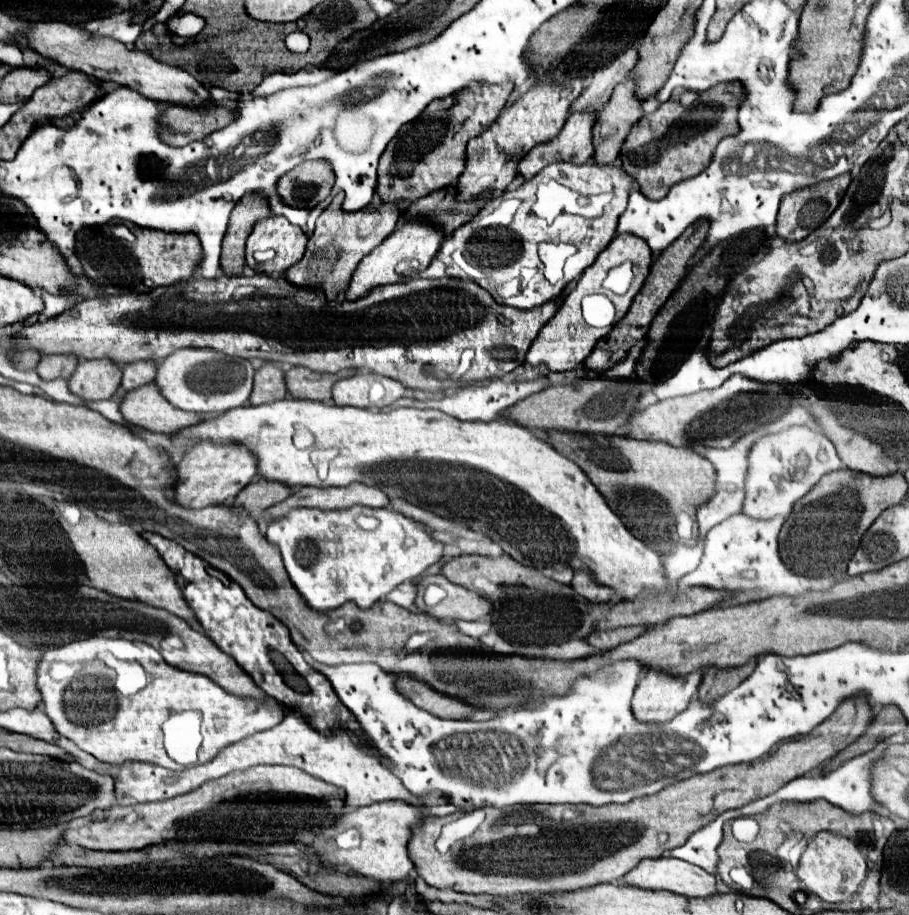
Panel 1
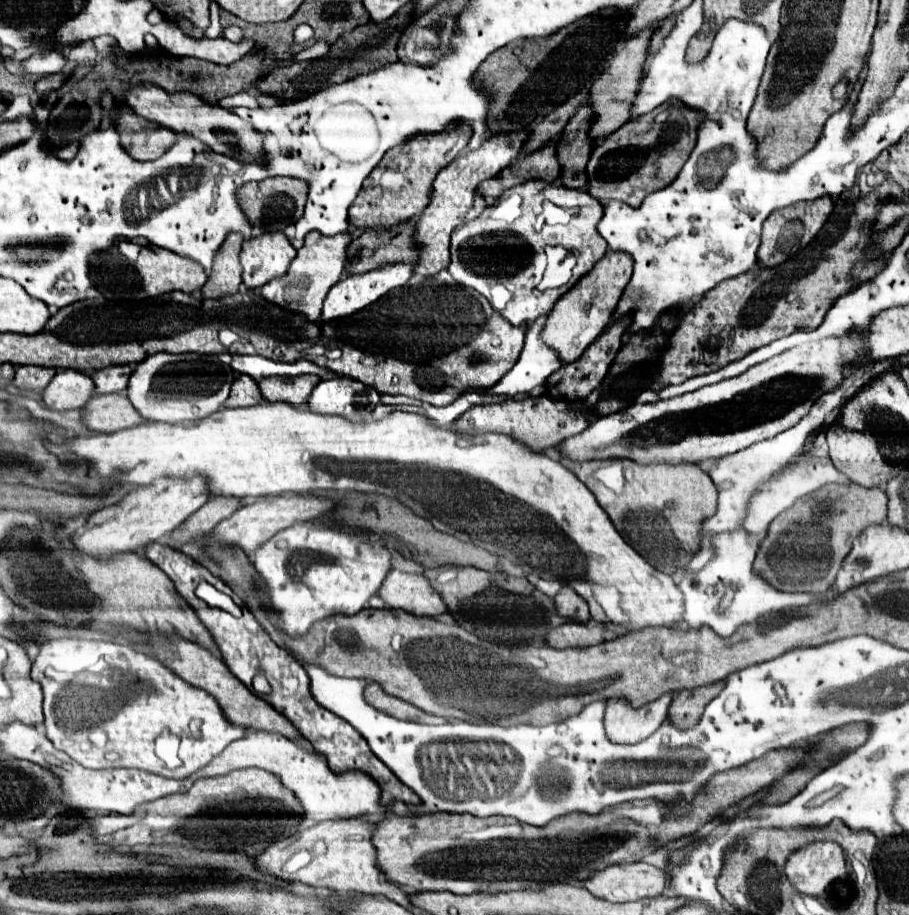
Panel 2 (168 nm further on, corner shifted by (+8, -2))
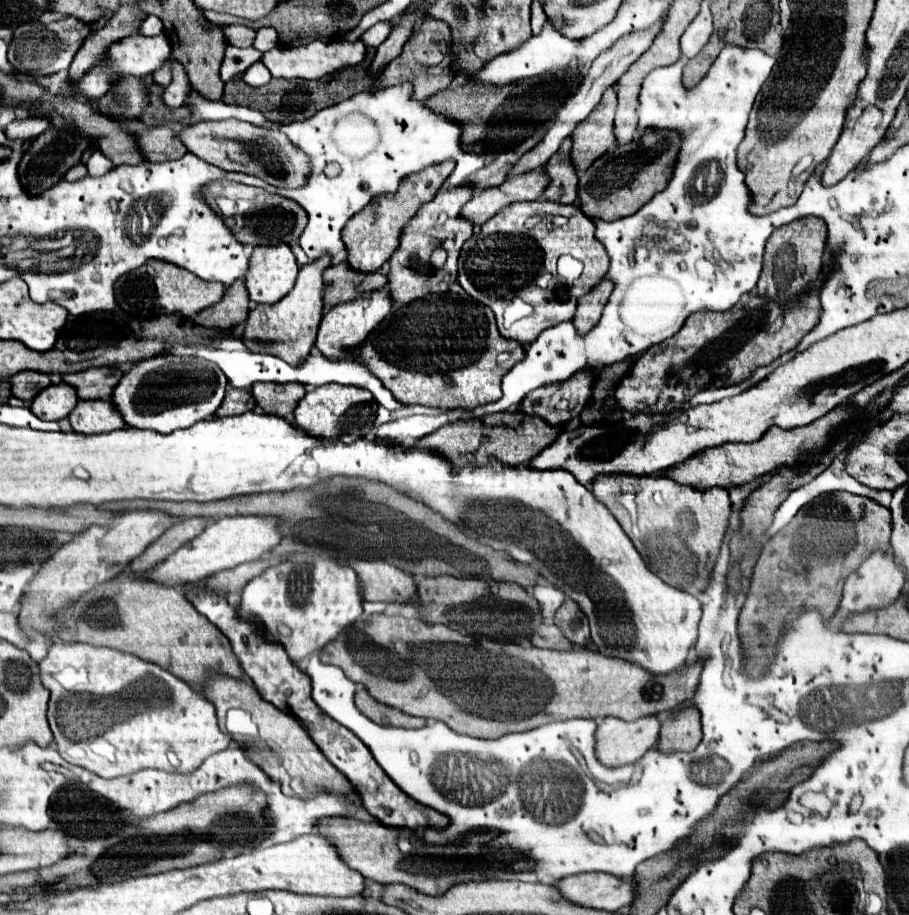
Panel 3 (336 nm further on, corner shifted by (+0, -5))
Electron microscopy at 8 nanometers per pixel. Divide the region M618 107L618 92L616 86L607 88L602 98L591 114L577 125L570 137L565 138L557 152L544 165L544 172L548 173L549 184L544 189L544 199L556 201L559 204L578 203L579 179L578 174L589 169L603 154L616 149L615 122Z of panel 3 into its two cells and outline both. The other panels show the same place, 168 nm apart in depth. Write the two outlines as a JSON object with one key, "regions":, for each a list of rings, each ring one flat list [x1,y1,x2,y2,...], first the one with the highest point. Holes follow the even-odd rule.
{"regions":[[[616,86,607,88,591,114,573,130,570,156,576,172,585,172,603,154,616,149]],[[570,136,565,138,557,152,544,165,544,172,548,173,549,178,547,189,544,189,544,199,559,202,559,204,578,203,579,173,572,164,571,148,572,137]]]}

